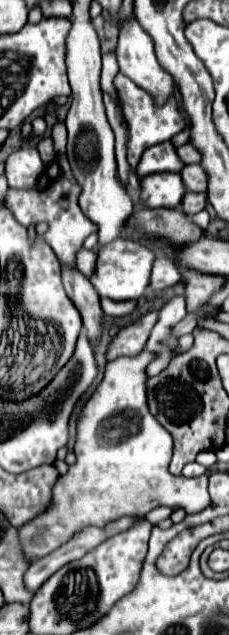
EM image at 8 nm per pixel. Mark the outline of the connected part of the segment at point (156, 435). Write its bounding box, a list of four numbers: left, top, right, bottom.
[21,350,209,558]

